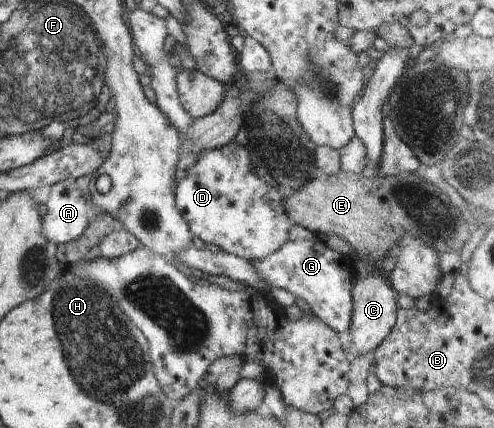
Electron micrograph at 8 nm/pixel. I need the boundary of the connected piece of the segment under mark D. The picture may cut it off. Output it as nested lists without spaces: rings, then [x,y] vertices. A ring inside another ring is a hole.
[[[232,141],[226,148],[207,148],[195,154],[195,162],[187,171],[187,176],[178,181],[175,188],[175,208],[183,214],[192,234],[199,240],[215,244],[221,251],[249,262],[259,262],[275,254],[287,242],[293,221],[285,214],[283,200],[286,195],[285,190],[262,180],[259,168],[251,161],[247,150]]]

